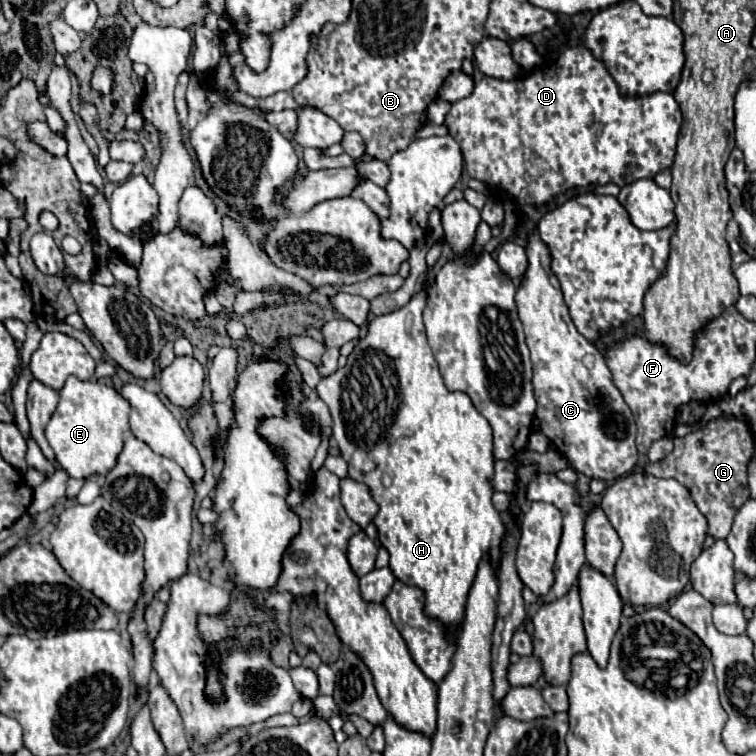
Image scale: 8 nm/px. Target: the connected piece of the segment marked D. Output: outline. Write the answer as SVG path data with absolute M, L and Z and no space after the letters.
M575 45L569 47L561 53L561 57L553 63L541 65L537 67L531 75L527 77L519 77L519 79L511 79L511 81L503 81L503 79L495 79L495 77L483 77L481 81L475 83L475 89L469 97L459 99L453 103L445 125L449 127L449 135L459 143L461 151L463 151L463 159L465 159L465 169L471 177L485 181L487 185L495 187L497 193L509 193L513 199L517 199L519 203L547 203L549 199L555 197L555 193L565 193L571 187L589 187L589 185L605 185L605 183L617 183L619 187L629 185L637 179L653 179L659 171L667 169L673 163L675 157L675 145L677 145L677 137L679 137L679 129L681 129L681 109L677 105L677 101L673 99L671 93L651 93L651 95L643 95L643 97L631 97L631 95L621 95L619 85L615 83L615 79L607 73L603 61L599 61L587 47L583 45Z

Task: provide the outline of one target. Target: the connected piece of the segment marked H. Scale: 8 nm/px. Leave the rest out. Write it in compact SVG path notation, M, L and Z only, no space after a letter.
M421 291L421 293L413 295L411 301L405 307L395 309L395 311L385 313L385 315L379 315L379 317L373 317L369 321L367 335L355 345L355 349L347 357L347 365L343 369L337 369L329 377L323 377L317 383L315 391L327 403L327 407L331 409L331 415L333 415L333 437L339 443L339 449L341 449L343 459L349 461L351 459L351 453L355 449L365 449L369 453L369 457L377 465L377 469L371 471L371 473L361 473L361 471L349 467L349 479L367 485L373 501L379 505L379 513L375 515L373 523L377 525L381 545L391 555L391 561L389 561L391 571L405 585L415 585L415 587L419 587L419 589L425 591L425 599L427 599L425 601L425 613L427 615L439 619L447 627L459 627L461 621L463 621L463 609L465 609L467 593L469 593L469 589L473 585L473 579L475 579L475 573L477 573L477 565L479 565L483 553L489 553L493 559L501 557L501 541L503 541L503 535L505 535L505 523L503 523L501 515L497 513L497 509L491 503L491 495L493 495L491 475L493 475L493 463L495 463L495 459L493 459L491 425L475 409L475 405L473 405L473 401L471 401L471 397L467 393L463 393L463 391L449 391L445 387L445 383L443 383L443 379L439 375L439 369L437 369L437 361L435 361L435 357L431 353L431 347L429 347L429 343L425 339L425 327L423 327L423 319L421 319L421 313L425 309L425 303L427 303L427 293Z

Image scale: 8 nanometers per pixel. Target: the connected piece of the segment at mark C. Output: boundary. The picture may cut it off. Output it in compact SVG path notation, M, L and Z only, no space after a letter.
M531 229L527 239L529 267L517 289L515 303L531 351L539 429L549 437L553 447L567 457L577 473L591 479L615 481L631 473L637 463L637 425L633 413L613 385L605 357L575 329L567 305L563 303L559 279L551 271L551 253L547 245L539 241L537 229Z

